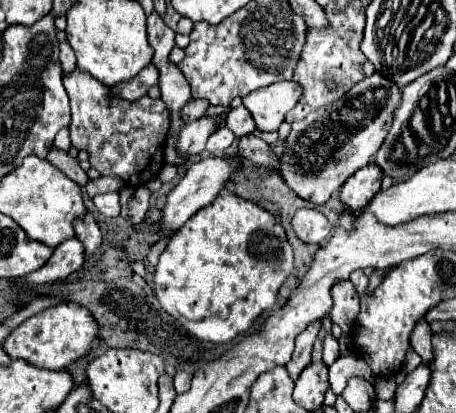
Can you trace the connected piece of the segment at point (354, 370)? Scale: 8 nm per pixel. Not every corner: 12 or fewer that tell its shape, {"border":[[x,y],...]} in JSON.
{"border":[[340,356],[330,366],[330,388],[342,394],[348,378],[374,374],[360,356]]}

